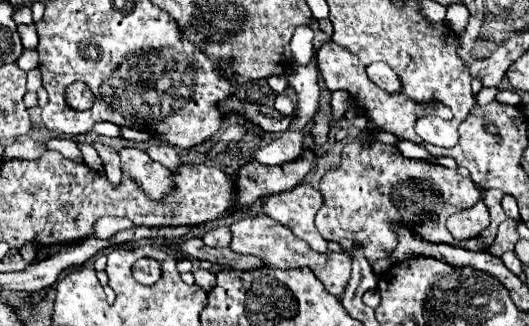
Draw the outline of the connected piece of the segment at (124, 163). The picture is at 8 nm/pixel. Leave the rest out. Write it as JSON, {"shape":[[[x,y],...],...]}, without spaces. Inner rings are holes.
{"shape":[[[123,148],[121,154],[121,168],[133,176],[135,182],[147,192],[147,196],[155,200],[163,200],[167,190],[171,190],[171,172],[159,162],[153,162],[143,150],[139,148]]]}

